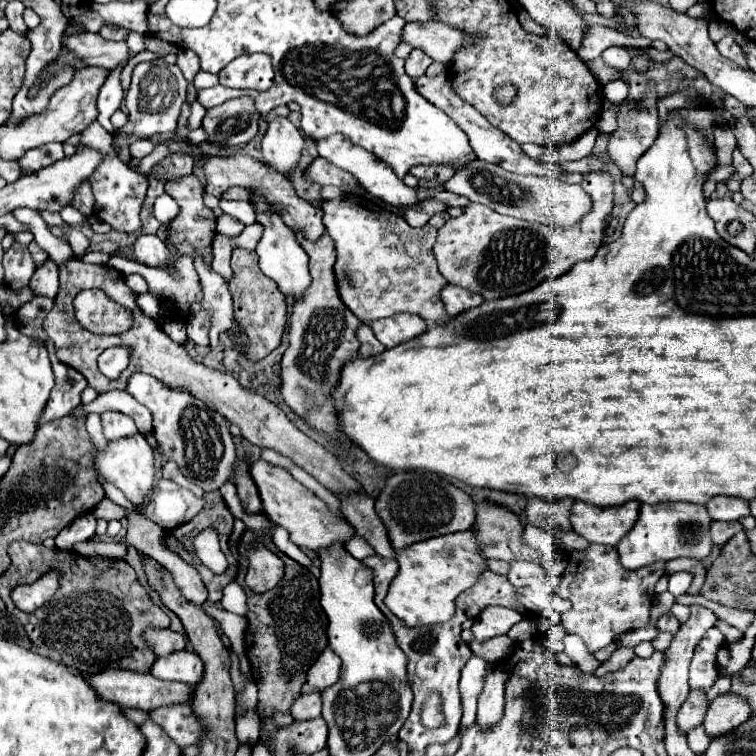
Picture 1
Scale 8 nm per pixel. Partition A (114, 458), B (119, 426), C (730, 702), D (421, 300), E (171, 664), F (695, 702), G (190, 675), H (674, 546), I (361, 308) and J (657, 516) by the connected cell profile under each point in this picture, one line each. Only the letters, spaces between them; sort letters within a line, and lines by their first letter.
A
B
C
D I
E G
F
H J

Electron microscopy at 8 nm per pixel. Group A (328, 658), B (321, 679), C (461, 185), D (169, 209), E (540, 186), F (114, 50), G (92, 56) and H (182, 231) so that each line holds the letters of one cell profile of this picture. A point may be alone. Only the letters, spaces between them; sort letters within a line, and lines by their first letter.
A B
C E
D
F G
H

